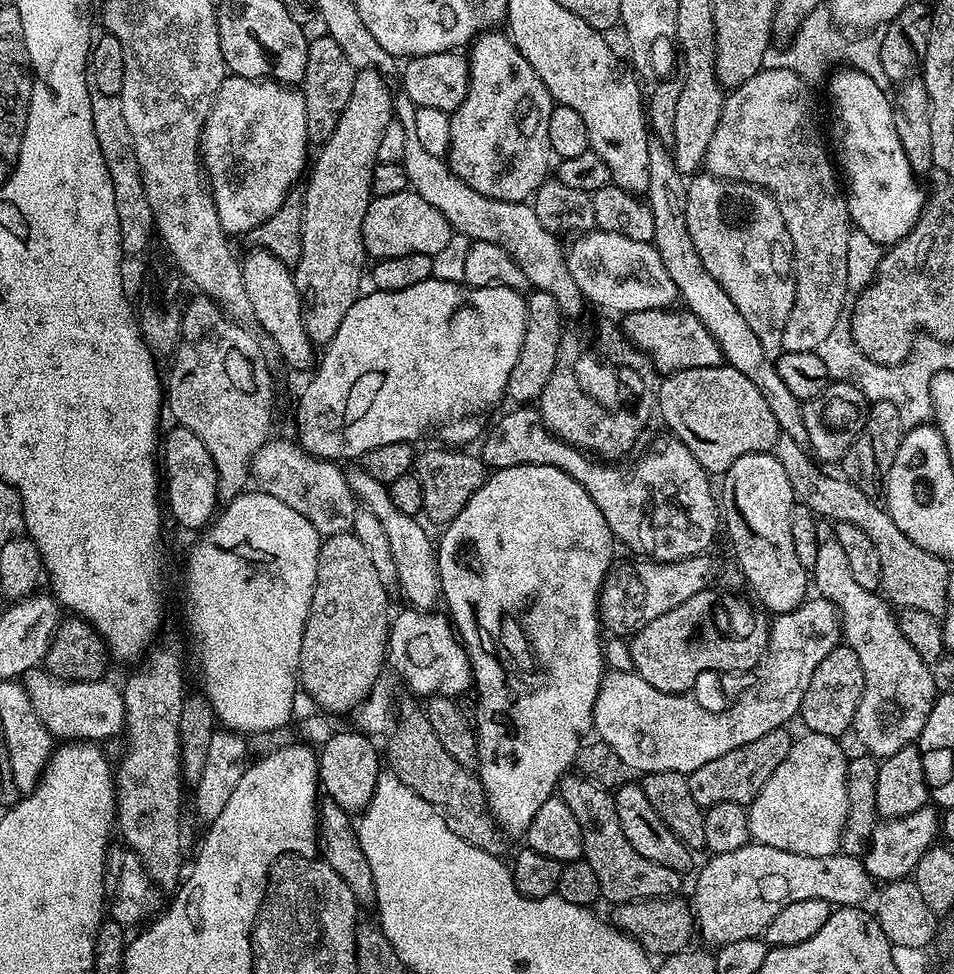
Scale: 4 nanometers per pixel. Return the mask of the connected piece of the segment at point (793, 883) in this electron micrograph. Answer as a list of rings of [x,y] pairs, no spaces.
[[[750,842],[746,846],[742,846],[738,850],[730,850],[729,852],[718,852],[709,855],[708,861],[704,864],[704,869],[700,872],[700,877],[696,880],[696,893],[690,896],[690,907],[694,913],[694,924],[698,929],[698,936],[705,940],[711,946],[719,946],[729,944],[730,942],[738,942],[742,938],[750,938],[751,936],[759,937],[766,930],[766,926],[770,926],[770,922],[774,922],[774,914],[778,914],[786,906],[790,906],[790,902],[806,902],[808,898],[818,898],[826,901],[827,904],[833,906],[864,906],[873,899],[874,881],[872,876],[866,870],[863,859],[857,856],[840,856],[841,854],[833,854],[830,856],[807,856],[806,854],[794,854],[790,850],[778,850],[774,846],[766,846],[765,844],[757,844]]]

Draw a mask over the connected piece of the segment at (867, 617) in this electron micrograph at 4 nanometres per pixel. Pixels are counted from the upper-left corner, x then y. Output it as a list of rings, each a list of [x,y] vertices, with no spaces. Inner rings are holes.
[[[818,523],[818,558],[810,570],[810,580],[821,597],[829,600],[836,607],[840,617],[840,626],[843,639],[847,647],[858,654],[858,662],[862,662],[862,674],[864,675],[864,689],[862,698],[858,702],[854,733],[860,739],[860,744],[865,753],[884,759],[898,750],[902,750],[908,744],[916,744],[922,734],[922,726],[926,726],[926,718],[932,709],[932,703],[938,695],[934,686],[932,669],[925,660],[914,650],[914,646],[902,634],[900,621],[893,605],[883,595],[862,590],[858,582],[854,582],[854,574],[850,574],[850,562],[846,562],[846,550],[838,546],[836,529],[830,523]]]

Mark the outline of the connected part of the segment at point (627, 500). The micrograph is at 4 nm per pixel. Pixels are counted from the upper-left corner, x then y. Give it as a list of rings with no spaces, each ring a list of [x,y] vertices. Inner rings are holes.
[[[516,406],[513,412],[508,412],[496,425],[493,423],[483,437],[478,455],[489,469],[509,468],[523,464],[545,464],[558,466],[570,478],[574,478],[594,498],[598,510],[602,510],[602,518],[610,526],[613,537],[633,552],[636,558],[647,558],[652,561],[678,563],[682,559],[707,553],[716,540],[716,531],[722,528],[722,512],[718,507],[718,496],[712,493],[710,473],[699,464],[690,454],[688,447],[675,436],[663,434],[648,448],[648,453],[637,464],[628,462],[601,462],[589,453],[570,446],[564,440],[558,439],[552,431],[544,425],[539,411],[532,406]]]

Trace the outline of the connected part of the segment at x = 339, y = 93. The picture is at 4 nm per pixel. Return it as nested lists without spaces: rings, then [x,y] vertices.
[[[320,34],[317,40],[309,39],[302,91],[306,102],[306,130],[313,145],[325,144],[330,134],[334,134],[334,126],[338,126],[338,118],[342,118],[346,102],[350,102],[350,90],[354,90],[356,73],[357,69],[350,66],[346,54],[342,54],[334,38]]]

